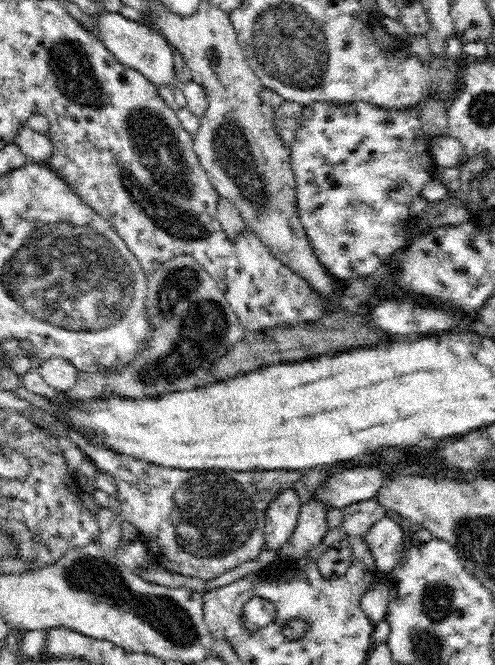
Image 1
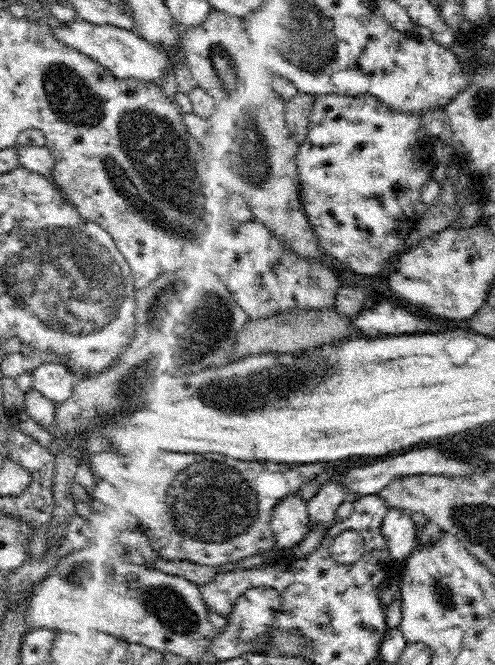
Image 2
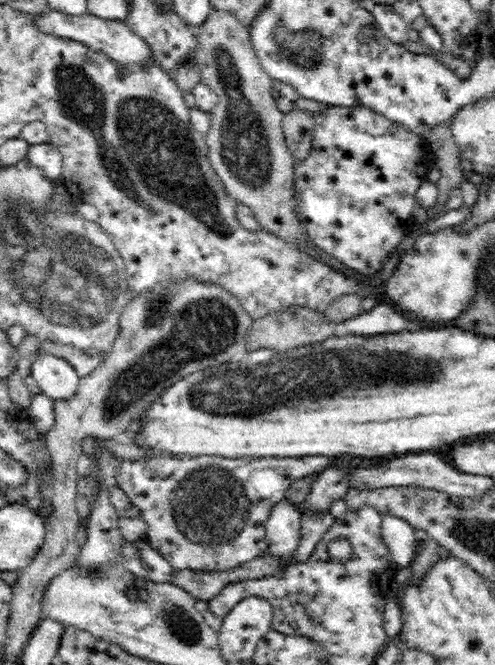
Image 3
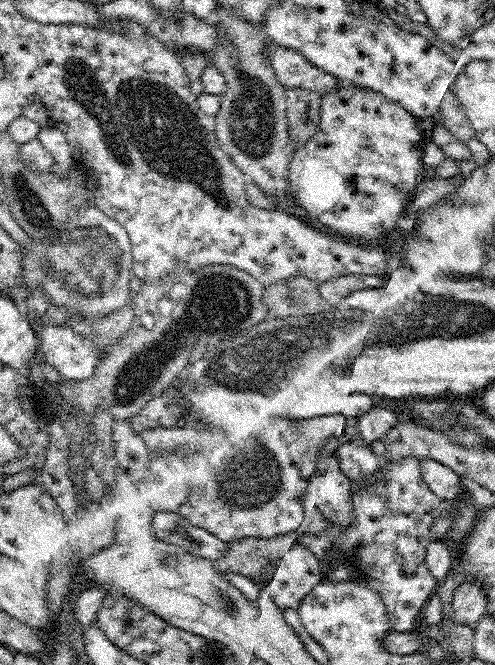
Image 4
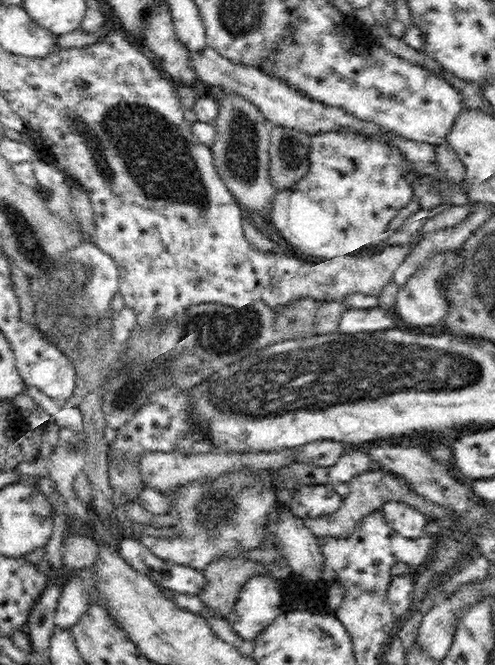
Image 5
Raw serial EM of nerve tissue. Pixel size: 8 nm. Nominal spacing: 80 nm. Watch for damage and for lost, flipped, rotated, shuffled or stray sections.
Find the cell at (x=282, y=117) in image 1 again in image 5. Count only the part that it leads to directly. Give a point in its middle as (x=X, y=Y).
(x=289, y=160)

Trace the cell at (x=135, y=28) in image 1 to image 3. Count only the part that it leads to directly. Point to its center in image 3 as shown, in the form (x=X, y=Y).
(x=111, y=37)

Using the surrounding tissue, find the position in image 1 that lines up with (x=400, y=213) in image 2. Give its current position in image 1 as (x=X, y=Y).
(x=396, y=214)

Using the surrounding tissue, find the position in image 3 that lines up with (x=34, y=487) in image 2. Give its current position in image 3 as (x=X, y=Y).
(x=37, y=486)

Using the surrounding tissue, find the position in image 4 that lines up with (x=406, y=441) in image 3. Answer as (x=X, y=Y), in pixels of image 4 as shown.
(x=443, y=387)

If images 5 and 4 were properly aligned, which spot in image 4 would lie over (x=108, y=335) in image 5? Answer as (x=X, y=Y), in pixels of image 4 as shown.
(x=125, y=308)

